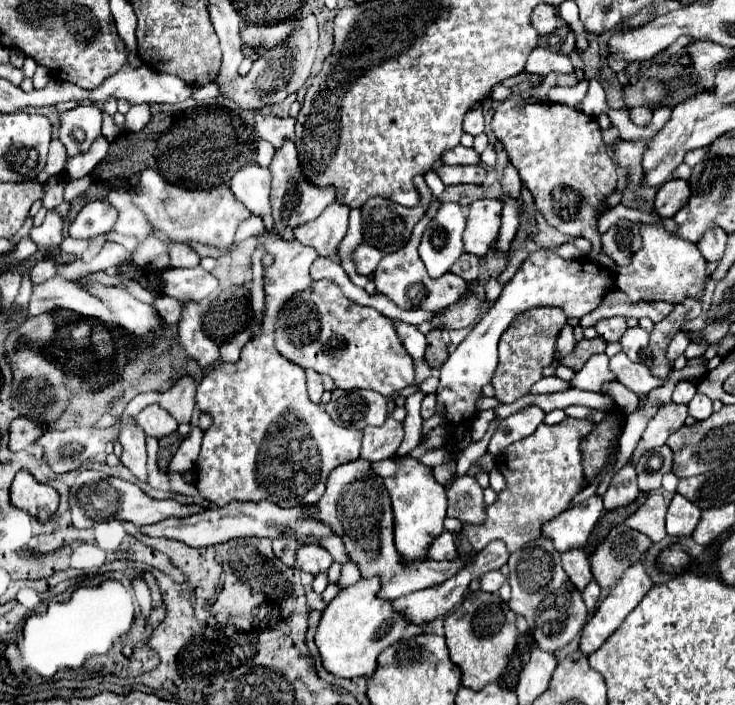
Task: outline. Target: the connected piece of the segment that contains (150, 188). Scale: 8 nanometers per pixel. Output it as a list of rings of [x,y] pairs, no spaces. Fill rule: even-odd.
[[[143,169],[139,177],[139,185],[133,191],[133,205],[147,217],[147,221],[163,231],[169,239],[177,243],[201,243],[215,249],[227,249],[233,245],[237,227],[253,217],[253,213],[235,199],[227,185],[217,185],[211,189],[185,187],[177,183],[165,181],[157,171]]]

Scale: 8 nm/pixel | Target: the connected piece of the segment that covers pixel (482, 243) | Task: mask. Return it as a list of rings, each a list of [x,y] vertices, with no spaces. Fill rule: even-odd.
[[[479,199],[469,205],[467,229],[463,233],[465,251],[483,257],[497,241],[501,229],[503,199]]]

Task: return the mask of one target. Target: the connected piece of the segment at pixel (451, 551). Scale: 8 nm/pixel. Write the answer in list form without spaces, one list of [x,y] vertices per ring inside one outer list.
[[[443,531],[439,537],[435,537],[431,541],[431,545],[427,547],[427,559],[433,559],[433,561],[443,561],[443,559],[455,559],[459,553],[457,553],[457,547],[455,547],[455,541],[453,541],[453,533],[449,531]]]

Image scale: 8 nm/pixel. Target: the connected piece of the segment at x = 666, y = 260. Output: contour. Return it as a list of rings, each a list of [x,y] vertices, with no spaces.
[[[639,223],[643,247],[633,255],[631,265],[617,271],[619,291],[623,291],[633,303],[639,301],[667,301],[681,303],[687,297],[695,297],[703,289],[703,279],[707,277],[705,259],[701,257],[695,243],[685,241],[657,223]]]

